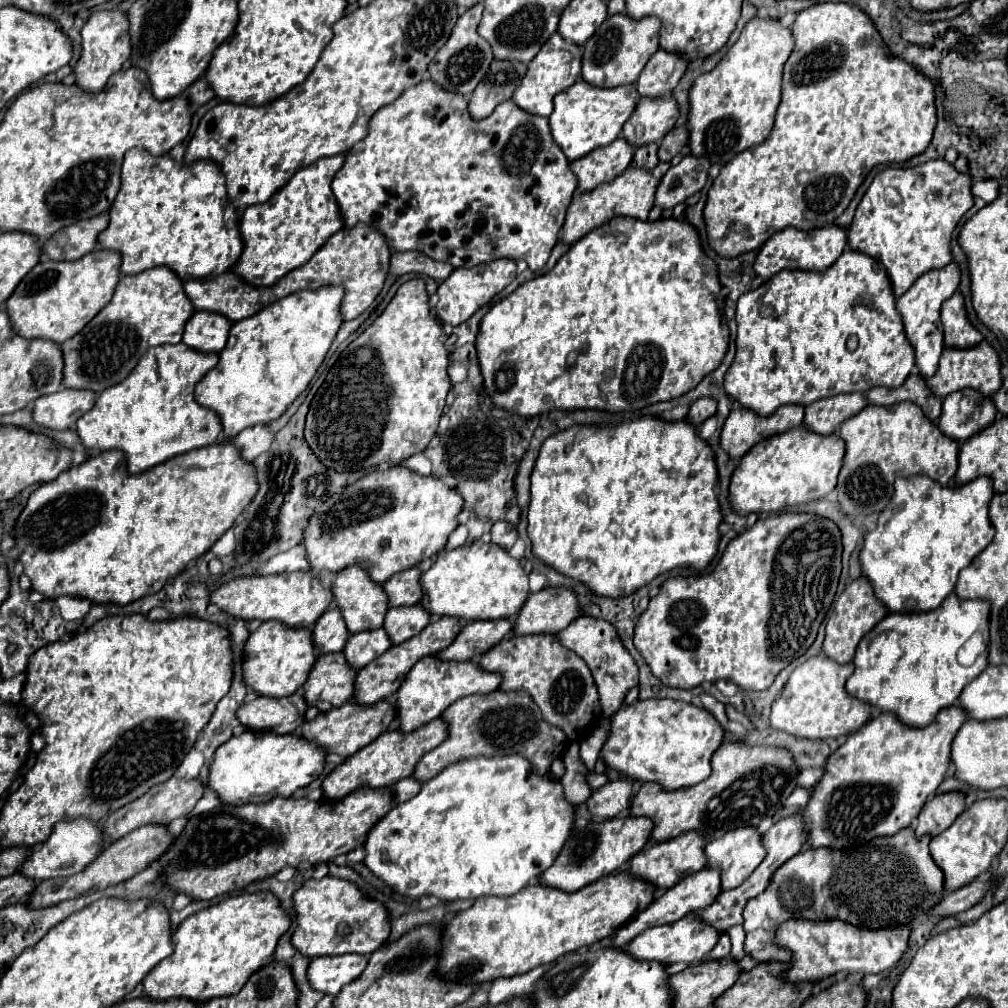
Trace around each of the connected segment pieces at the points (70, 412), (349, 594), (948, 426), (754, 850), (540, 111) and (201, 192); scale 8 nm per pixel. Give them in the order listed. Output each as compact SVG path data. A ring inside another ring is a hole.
M58 390L40 396L32 406L32 420L52 430L72 430L76 420L94 406L94 394L88 390Z
M348 566L344 570L340 570L332 582L332 594L334 600L340 608L340 614L346 622L346 628L350 634L356 632L366 632L366 630L376 630L382 626L384 622L384 614L386 614L386 598L384 598L384 590L380 584L372 582L368 578L368 574L360 568L360 566Z
M958 390L944 398L938 428L958 444L982 432L996 420L992 400L976 394L976 390Z
M736 828L722 838L716 838L704 848L706 866L720 868L722 884L720 890L740 886L764 858L760 846L760 832L754 828Z
M552 34L552 38L540 48L536 58L528 64L528 72L516 88L512 102L528 114L546 116L552 114L552 98L572 86L580 76L580 48L572 46L572 42L564 42L560 34Z
M132 148L124 156L120 180L120 192L108 210L108 228L98 234L98 244L104 250L120 252L122 276L166 266L182 282L210 280L236 264L242 252L238 214L234 206L228 206L224 176L214 162L202 160L184 166L168 154L152 158L148 152Z

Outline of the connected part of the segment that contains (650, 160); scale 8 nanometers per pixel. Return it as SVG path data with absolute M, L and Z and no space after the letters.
M648 144L648 146L640 146L636 152L634 152L634 158L632 158L632 168L644 168L644 170L652 170L656 164L658 164L658 144Z

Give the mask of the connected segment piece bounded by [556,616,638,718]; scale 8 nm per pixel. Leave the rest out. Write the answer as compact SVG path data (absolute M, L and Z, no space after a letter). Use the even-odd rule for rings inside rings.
M578 616L568 628L564 628L562 632L556 634L556 640L562 646L574 650L588 664L588 668L594 676L594 682L598 686L602 718L612 716L624 704L626 694L638 684L638 666L632 660L632 656L628 654L628 650L622 646L614 626L610 622L604 622L604 620Z

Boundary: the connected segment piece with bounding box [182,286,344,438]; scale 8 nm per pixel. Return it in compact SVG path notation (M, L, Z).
M324 286L320 290L306 290L306 292L296 292L290 294L266 308L262 308L258 314L252 318L246 318L244 322L224 322L218 314L194 314L184 328L184 338L182 342L198 352L206 354L218 354L218 364L212 372L208 372L194 390L196 402L212 412L218 414L222 422L222 434L224 438L234 438L238 432L242 432L248 426L256 424L268 424L272 420L278 420L288 404L292 404L300 392L308 386L312 376L316 374L318 366L322 364L340 324L340 302L342 302L344 290L340 286Z

